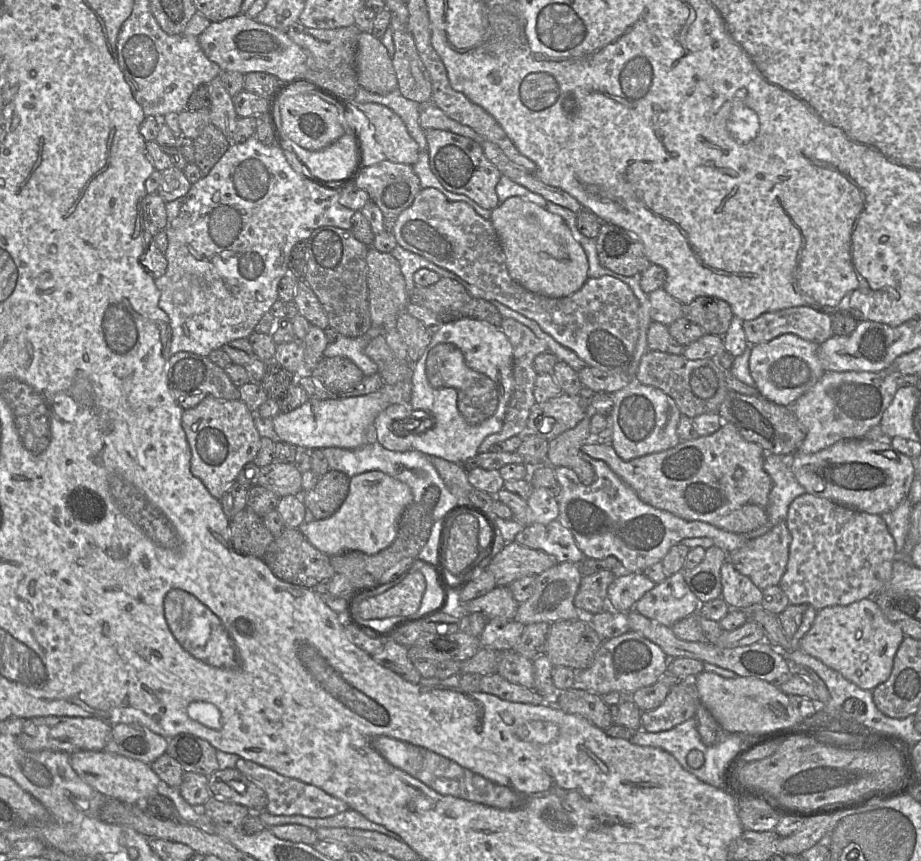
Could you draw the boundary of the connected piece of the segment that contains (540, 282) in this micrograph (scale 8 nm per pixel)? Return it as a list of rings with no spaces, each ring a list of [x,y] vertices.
[[[513,196],[491,211],[490,221],[503,247],[509,275],[528,291],[563,298],[580,290],[588,280],[587,256],[559,215]]]

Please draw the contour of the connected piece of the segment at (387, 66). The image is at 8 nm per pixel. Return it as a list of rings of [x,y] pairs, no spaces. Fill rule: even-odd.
[[[361,32],[357,45],[357,78],[360,87],[386,95],[398,88],[392,57],[372,33]]]

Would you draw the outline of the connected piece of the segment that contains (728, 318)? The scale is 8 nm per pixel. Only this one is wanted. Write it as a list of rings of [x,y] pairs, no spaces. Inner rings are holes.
[[[701,296],[683,305],[683,317],[703,328],[706,334],[723,336],[734,325],[730,305],[716,297]]]

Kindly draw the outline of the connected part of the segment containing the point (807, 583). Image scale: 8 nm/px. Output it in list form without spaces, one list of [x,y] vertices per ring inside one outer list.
[[[805,493],[790,504],[786,525],[791,534],[791,543],[786,570],[779,586],[788,597],[789,604],[809,604],[817,610],[844,606],[873,597],[887,586],[897,551],[895,541],[880,515],[871,515]]]

